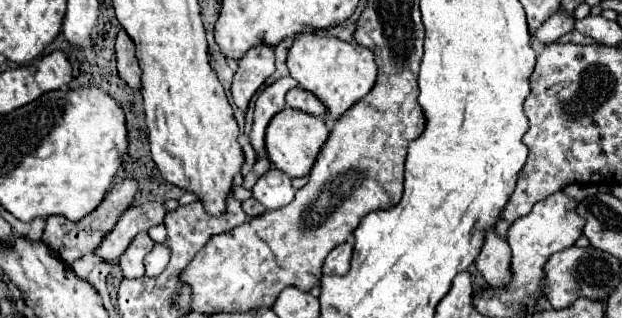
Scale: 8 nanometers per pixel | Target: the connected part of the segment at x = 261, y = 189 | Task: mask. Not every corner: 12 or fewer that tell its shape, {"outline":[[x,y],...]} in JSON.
{"outline":[[269,168],[253,186],[253,198],[267,210],[289,204],[291,178]]}

